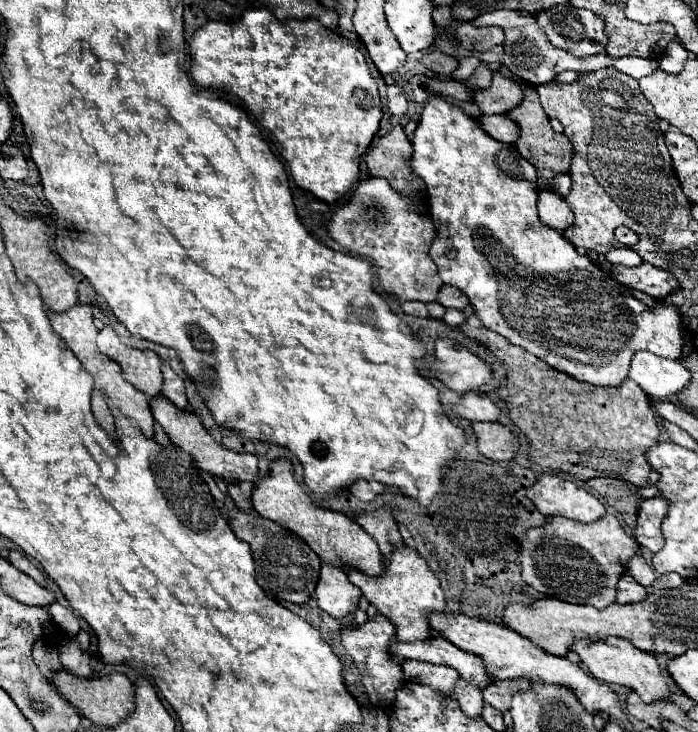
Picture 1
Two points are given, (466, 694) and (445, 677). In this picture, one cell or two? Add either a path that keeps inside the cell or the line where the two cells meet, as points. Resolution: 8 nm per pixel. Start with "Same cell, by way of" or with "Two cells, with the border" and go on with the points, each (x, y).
Two cells, with the border (454, 697), (454, 691), (456, 690), (456, 685), (460, 677)

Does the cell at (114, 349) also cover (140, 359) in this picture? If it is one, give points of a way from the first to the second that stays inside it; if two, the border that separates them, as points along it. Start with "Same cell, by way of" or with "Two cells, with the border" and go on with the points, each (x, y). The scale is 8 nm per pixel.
Same cell, by way of (127, 359)

